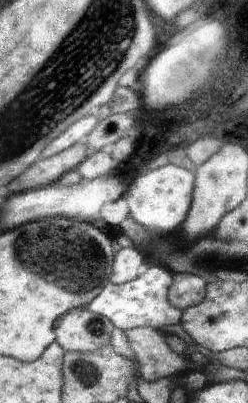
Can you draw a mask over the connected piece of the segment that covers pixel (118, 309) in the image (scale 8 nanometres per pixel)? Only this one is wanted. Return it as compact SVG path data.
M151 264L148 271L134 281L122 285L109 283L100 296L85 308L109 319L123 332L142 326L163 331L165 327L179 324L182 317L182 312L172 307L168 301L168 288L172 282L172 273L163 265Z

